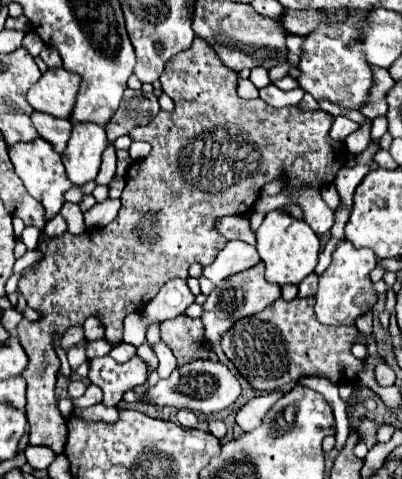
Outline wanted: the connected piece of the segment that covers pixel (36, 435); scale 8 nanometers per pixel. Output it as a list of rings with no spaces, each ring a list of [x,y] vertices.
[[[195,37],[191,49],[187,49],[185,53],[179,53],[177,57],[171,57],[169,59],[169,65],[165,65],[165,71],[161,75],[161,85],[163,85],[163,91],[175,101],[175,111],[173,113],[165,113],[161,111],[149,125],[145,127],[135,127],[130,133],[132,140],[140,140],[151,143],[151,153],[149,157],[137,161],[135,165],[131,165],[125,173],[125,189],[123,189],[123,195],[121,195],[121,209],[119,209],[119,215],[105,227],[101,229],[93,229],[93,231],[83,231],[81,235],[71,235],[69,231],[65,231],[63,235],[59,237],[43,237],[43,243],[39,243],[37,251],[41,253],[41,259],[37,263],[31,265],[31,271],[27,271],[21,279],[19,279],[19,291],[23,293],[23,297],[27,299],[27,305],[31,309],[35,309],[41,317],[37,321],[21,321],[19,327],[17,327],[17,337],[21,341],[21,347],[25,349],[27,357],[29,357],[29,367],[25,369],[23,373],[23,379],[27,381],[27,421],[29,421],[29,445],[47,445],[51,447],[53,451],[57,453],[63,453],[63,447],[65,447],[65,437],[67,437],[67,423],[57,407],[57,397],[55,397],[55,381],[57,381],[57,373],[59,373],[59,367],[61,367],[61,361],[55,353],[55,347],[53,347],[53,339],[55,337],[63,337],[63,333],[69,329],[69,327],[81,327],[85,323],[87,317],[99,317],[99,321],[103,323],[105,328],[105,339],[107,343],[111,345],[119,345],[123,341],[123,319],[127,317],[127,313],[131,311],[141,311],[145,309],[145,305],[159,293],[159,289],[169,281],[169,279],[175,279],[175,277],[181,277],[181,279],[187,279],[189,277],[189,267],[193,263],[201,263],[201,265],[209,265],[215,261],[217,253],[225,247],[227,239],[223,235],[219,235],[213,227],[215,219],[217,217],[223,217],[223,215],[247,215],[251,213],[253,209],[253,203],[257,201],[259,197],[259,191],[265,183],[271,183],[275,179],[281,179],[285,177],[287,179],[287,187],[289,191],[291,189],[321,189],[323,185],[331,183],[337,175],[337,171],[347,163],[347,147],[335,139],[331,139],[329,135],[329,129],[333,125],[333,115],[325,113],[325,111],[301,111],[297,105],[291,105],[291,107],[283,107],[283,109],[275,109],[271,105],[267,105],[263,99],[241,99],[237,95],[237,81],[239,81],[239,73],[229,69],[227,65],[223,65],[223,61],[219,61],[217,53],[213,53],[213,47],[201,39],[201,37]]]

